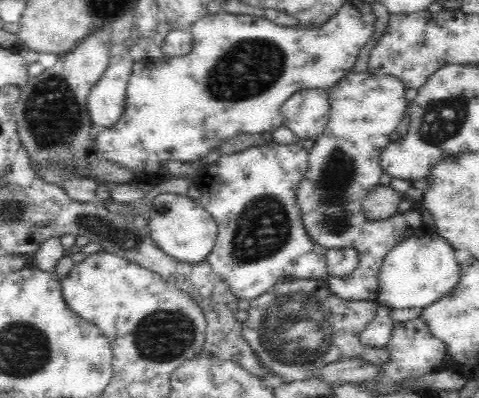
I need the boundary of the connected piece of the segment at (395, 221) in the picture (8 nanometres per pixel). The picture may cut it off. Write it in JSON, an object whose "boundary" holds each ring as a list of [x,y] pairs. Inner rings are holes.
{"boundary":[[[370,72],[351,73],[335,88],[330,89],[329,121],[324,132],[317,136],[316,142],[309,150],[307,169],[296,187],[296,200],[301,212],[301,219],[308,238],[327,250],[335,248],[353,248],[360,253],[360,266],[352,276],[346,276],[342,281],[332,281],[329,290],[335,296],[346,301],[372,301],[378,298],[378,282],[381,266],[388,251],[403,240],[416,236],[423,228],[420,213],[412,208],[399,212],[392,218],[371,221],[364,214],[361,204],[363,198],[375,187],[383,172],[380,166],[380,154],[391,143],[388,137],[396,130],[407,110],[406,88],[396,77],[372,76]]]}

